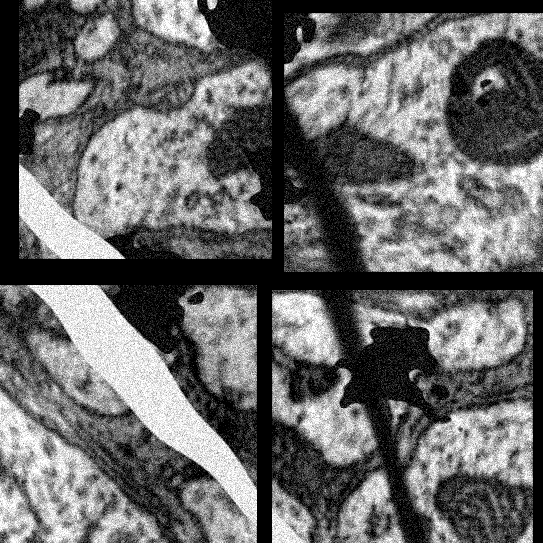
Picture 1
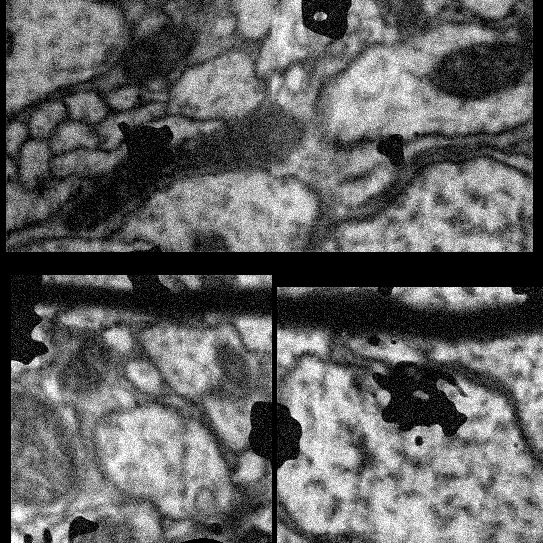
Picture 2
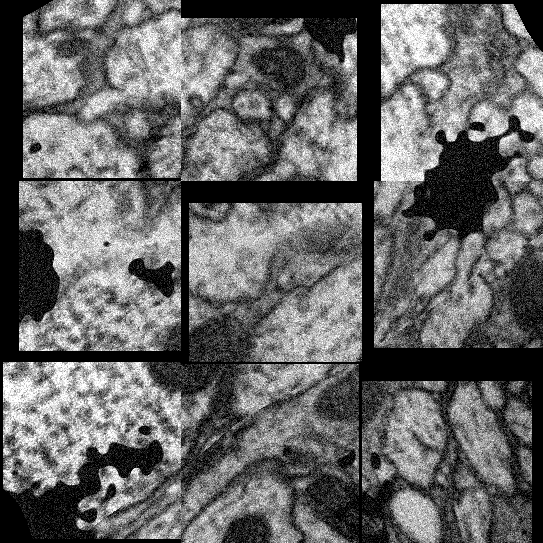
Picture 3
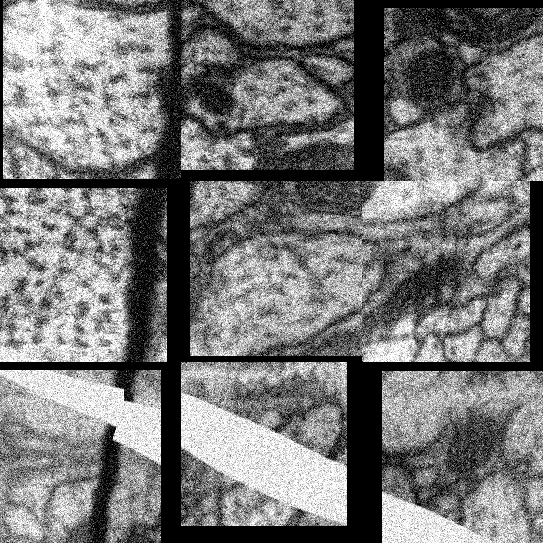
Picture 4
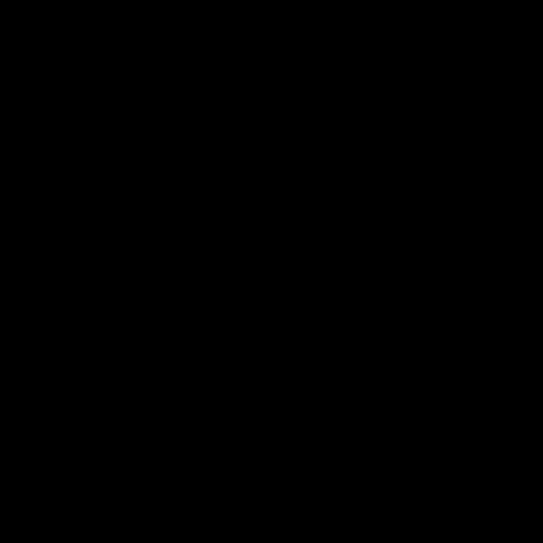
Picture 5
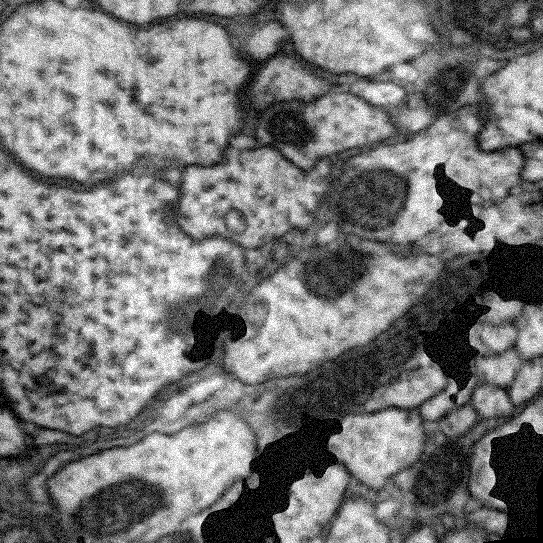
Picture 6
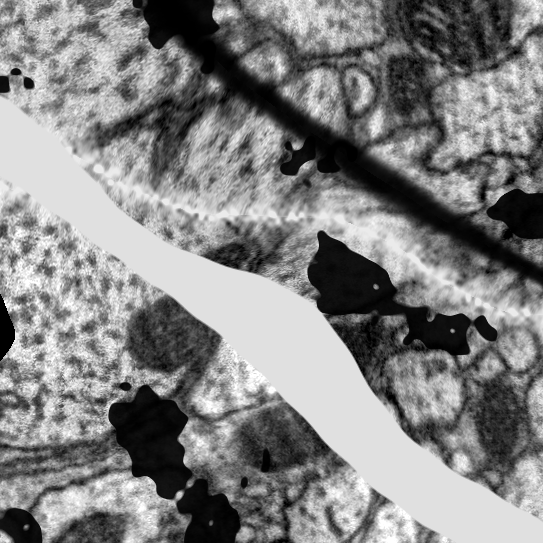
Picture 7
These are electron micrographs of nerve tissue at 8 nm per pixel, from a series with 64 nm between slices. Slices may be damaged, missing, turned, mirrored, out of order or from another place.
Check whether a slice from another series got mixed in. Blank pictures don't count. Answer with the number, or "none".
1

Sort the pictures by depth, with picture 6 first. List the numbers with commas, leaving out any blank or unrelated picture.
6, 2, 4, 7, 3

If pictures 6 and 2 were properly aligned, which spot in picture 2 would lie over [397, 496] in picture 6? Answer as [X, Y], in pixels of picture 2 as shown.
[219, 32]

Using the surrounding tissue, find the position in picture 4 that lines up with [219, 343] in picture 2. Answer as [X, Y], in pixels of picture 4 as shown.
[238, 115]

